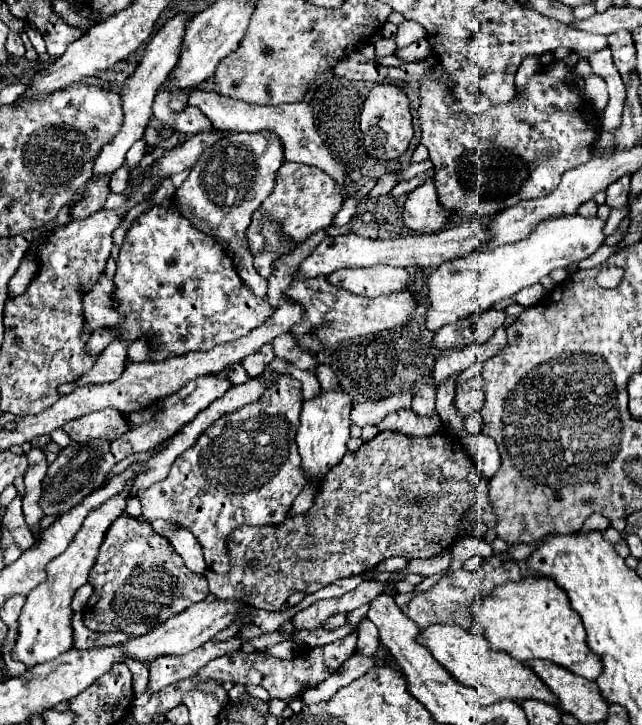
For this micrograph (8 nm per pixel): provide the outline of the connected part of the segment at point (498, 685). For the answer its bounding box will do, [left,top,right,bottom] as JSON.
[418,625,558,707]

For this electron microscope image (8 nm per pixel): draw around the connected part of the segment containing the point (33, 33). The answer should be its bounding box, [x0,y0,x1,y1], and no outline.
[26,26,46,54]

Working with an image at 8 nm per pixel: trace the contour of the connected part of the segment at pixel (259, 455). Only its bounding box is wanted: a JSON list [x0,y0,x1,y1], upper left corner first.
[136,375,306,573]

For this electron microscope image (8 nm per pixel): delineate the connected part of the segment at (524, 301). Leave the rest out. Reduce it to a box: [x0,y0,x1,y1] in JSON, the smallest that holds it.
[514,283,544,307]

